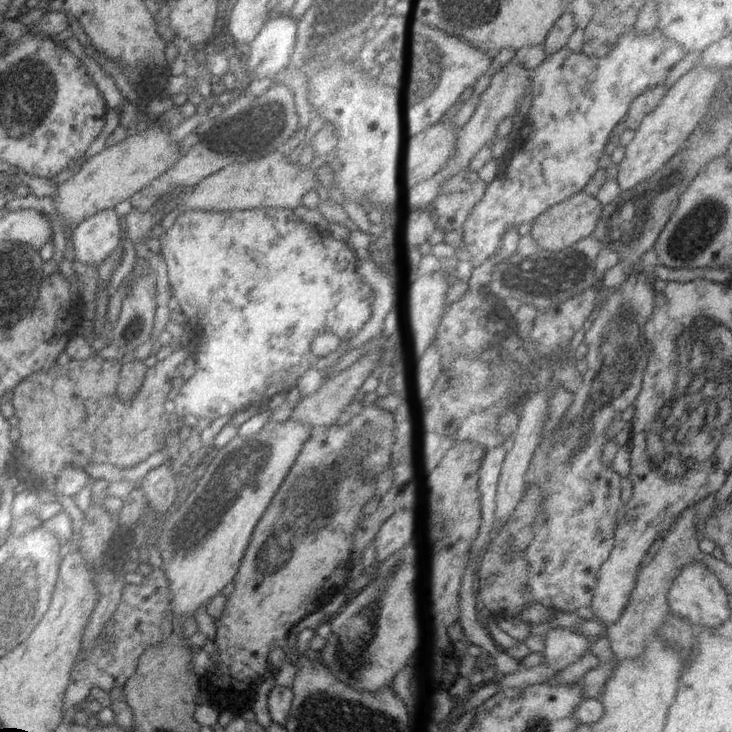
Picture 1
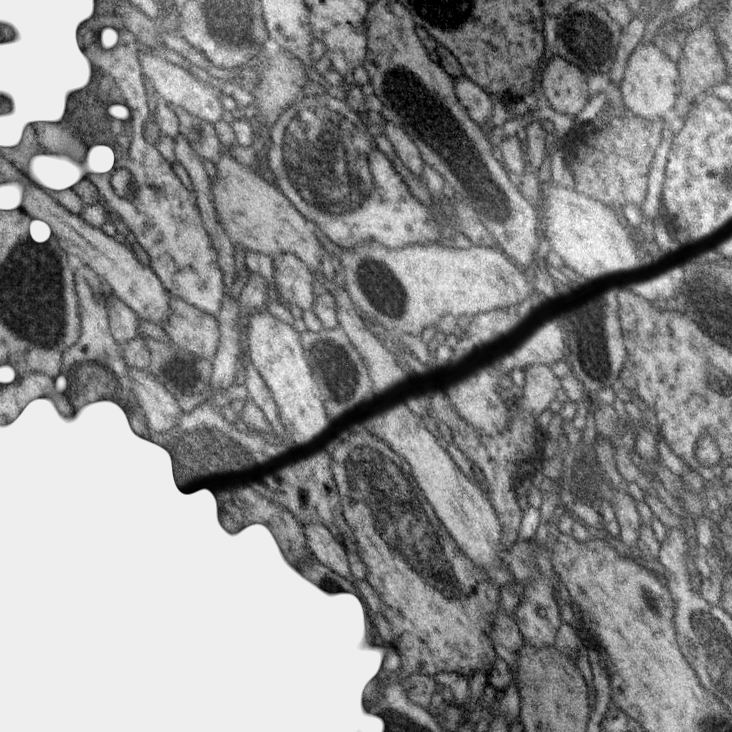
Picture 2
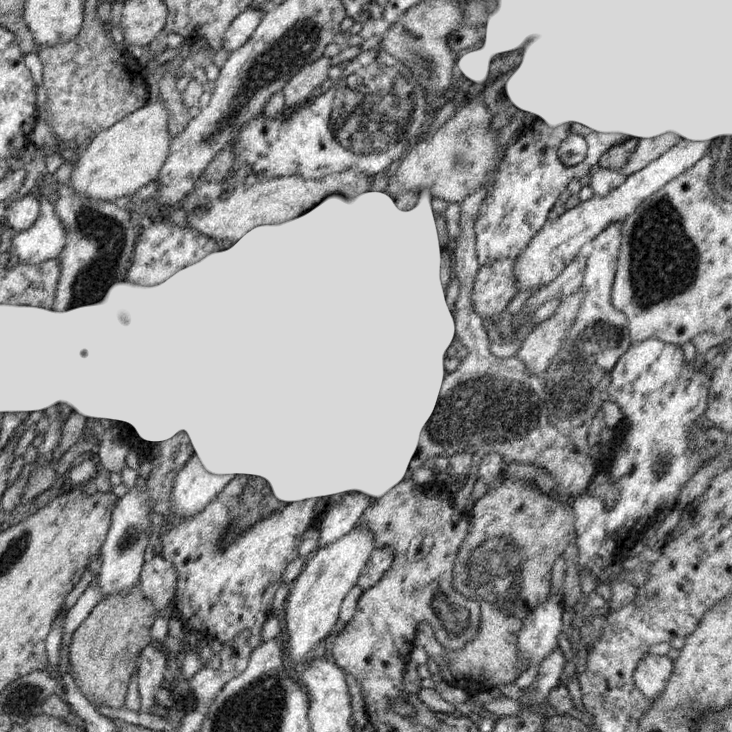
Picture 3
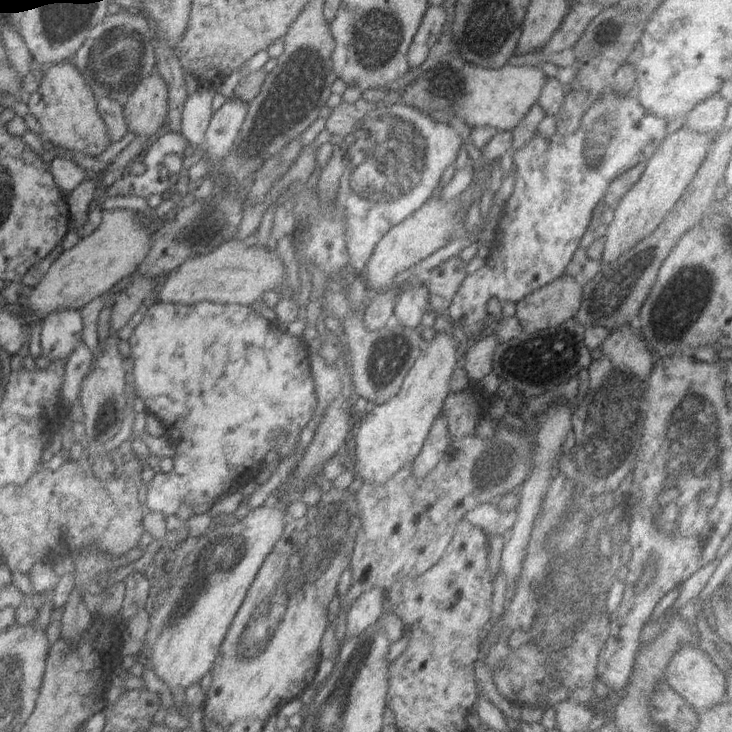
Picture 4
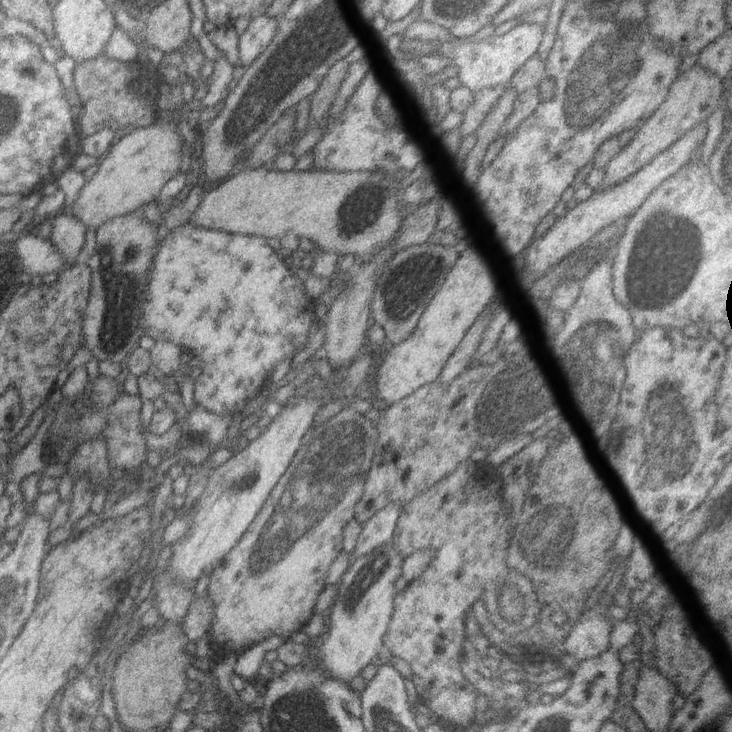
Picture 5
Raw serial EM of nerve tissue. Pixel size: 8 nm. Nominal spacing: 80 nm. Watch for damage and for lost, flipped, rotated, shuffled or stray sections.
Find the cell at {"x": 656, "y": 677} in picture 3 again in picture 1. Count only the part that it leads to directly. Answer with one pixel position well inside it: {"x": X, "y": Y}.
{"x": 696, "y": 594}

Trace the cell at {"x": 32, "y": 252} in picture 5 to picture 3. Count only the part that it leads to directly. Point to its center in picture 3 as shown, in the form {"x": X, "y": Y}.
{"x": 44, "y": 241}

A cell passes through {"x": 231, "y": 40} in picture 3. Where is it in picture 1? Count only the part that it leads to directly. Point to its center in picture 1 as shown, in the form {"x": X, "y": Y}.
{"x": 271, "y": 50}

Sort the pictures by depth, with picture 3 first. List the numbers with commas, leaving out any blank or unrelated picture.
3, 2, 5, 4, 1

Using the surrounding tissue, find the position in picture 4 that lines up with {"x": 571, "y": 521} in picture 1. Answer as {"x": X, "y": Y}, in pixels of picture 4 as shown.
{"x": 571, "y": 602}

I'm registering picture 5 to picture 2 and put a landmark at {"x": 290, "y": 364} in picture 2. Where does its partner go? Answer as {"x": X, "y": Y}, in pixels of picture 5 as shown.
{"x": 462, "y": 281}

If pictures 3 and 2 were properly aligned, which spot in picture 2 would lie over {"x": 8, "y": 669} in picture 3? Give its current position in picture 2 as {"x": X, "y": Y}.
{"x": 647, "y": 715}

